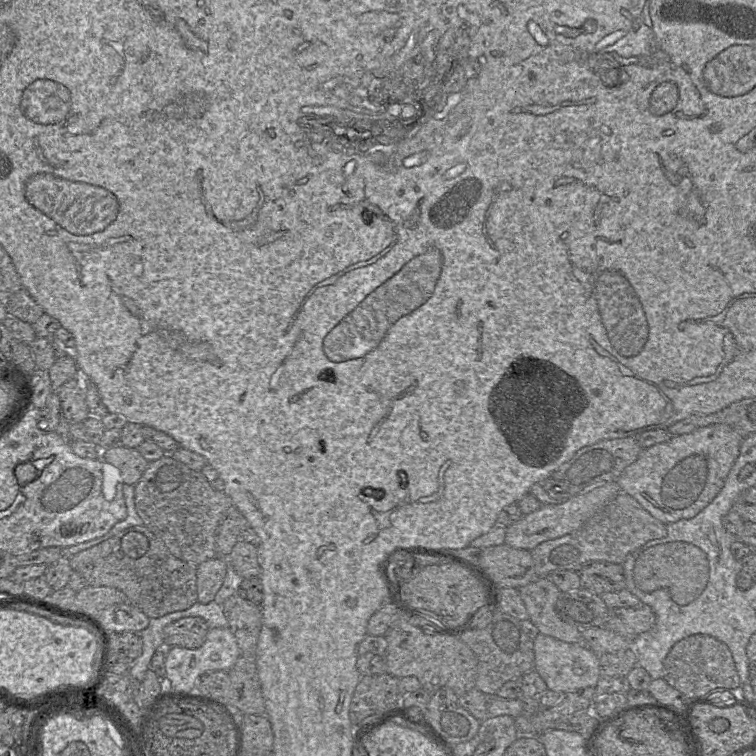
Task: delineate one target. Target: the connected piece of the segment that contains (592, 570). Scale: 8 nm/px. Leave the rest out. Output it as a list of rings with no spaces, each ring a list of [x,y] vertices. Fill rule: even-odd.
[[[595,561],[583,566],[578,572],[583,588],[598,595],[625,589],[622,564]]]

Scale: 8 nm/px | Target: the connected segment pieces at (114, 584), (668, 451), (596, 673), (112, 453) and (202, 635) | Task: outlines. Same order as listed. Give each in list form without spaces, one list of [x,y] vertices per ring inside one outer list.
[[[144,525],[143,526],[134,526],[127,528],[115,536],[109,538],[108,540],[93,546],[89,549],[83,550],[72,557],[69,558],[70,566],[74,572],[79,573],[88,583],[88,586],[93,587],[111,587],[123,592],[128,602],[139,608],[149,619],[160,618],[164,615],[167,615],[174,611],[182,611],[190,608],[193,604],[198,602],[197,595],[197,566],[191,563],[188,563],[184,560],[181,560],[175,557],[170,550],[166,547],[164,542],[156,537],[151,531],[149,531]]]
[[[726,424],[698,428],[691,433],[642,449],[637,460],[617,479],[621,493],[632,496],[664,524],[690,519],[720,492],[735,463],[744,438]]]
[[[539,633],[534,639],[534,670],[545,682],[549,691],[563,695],[595,688],[601,678],[599,656],[586,645],[563,642]]]
[[[124,446],[101,450],[101,459],[116,467],[127,485],[135,485],[149,465],[136,448]]]
[[[199,616],[183,617],[164,628],[164,648],[199,648],[205,641],[209,627]]]

